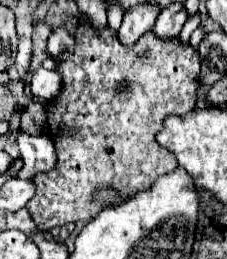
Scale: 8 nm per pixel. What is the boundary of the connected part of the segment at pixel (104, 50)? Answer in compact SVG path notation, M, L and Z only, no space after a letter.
M80 22L76 30L76 52L56 70L62 76L62 92L56 100L44 104L48 112L48 130L58 152L58 164L54 170L34 176L36 194L26 204L32 220L42 230L94 218L100 206L92 202L92 192L100 184L110 184L124 194L134 194L148 190L154 180L174 172L178 166L174 154L156 142L156 134L162 130L168 116L184 116L194 108L200 58L190 46L182 46L178 38L158 42L156 36L148 32L132 48L126 48L110 28L96 32L88 22Z

